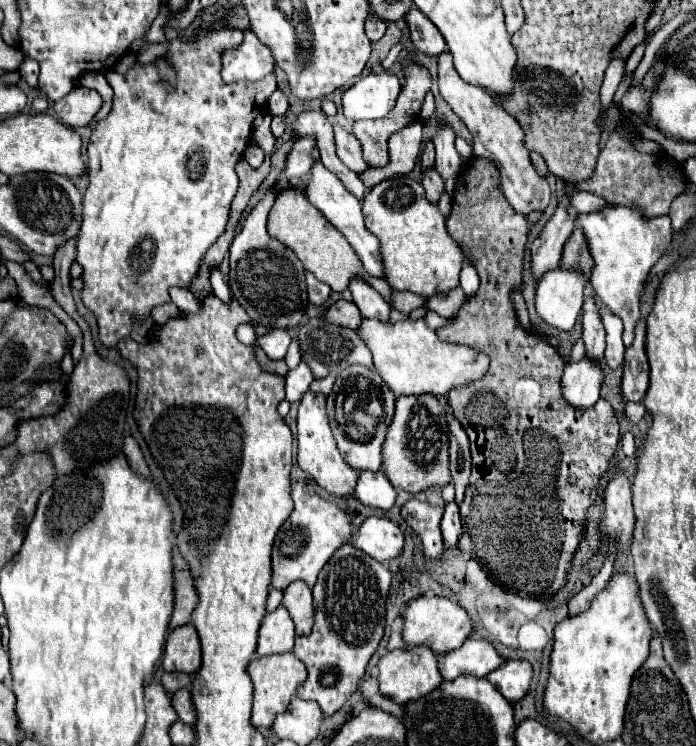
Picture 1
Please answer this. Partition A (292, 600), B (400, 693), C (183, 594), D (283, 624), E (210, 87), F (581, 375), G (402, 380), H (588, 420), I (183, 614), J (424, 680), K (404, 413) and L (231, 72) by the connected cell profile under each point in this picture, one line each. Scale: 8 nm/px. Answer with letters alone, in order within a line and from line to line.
A
B J
C I
D
E
F
G
H
K
L

